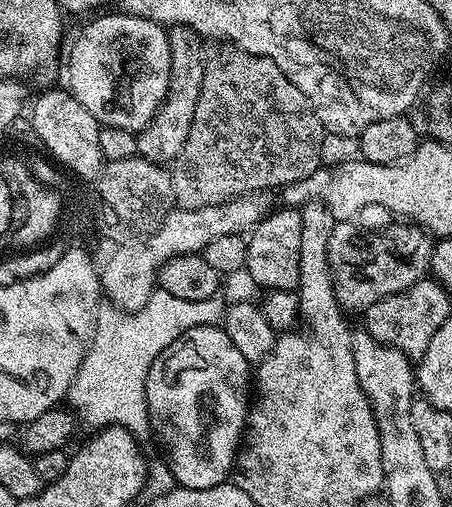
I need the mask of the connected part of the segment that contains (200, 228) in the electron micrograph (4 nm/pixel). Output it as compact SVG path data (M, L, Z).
M266 191L245 193L243 197L233 197L222 205L184 209L175 207L160 223L160 227L148 237L137 243L128 244L124 250L115 248L113 254L100 269L102 291L113 308L134 313L156 292L156 274L161 265L168 259L179 257L185 253L201 253L212 243L212 239L220 239L233 233L245 234L260 224L267 213L271 212L271 194Z

